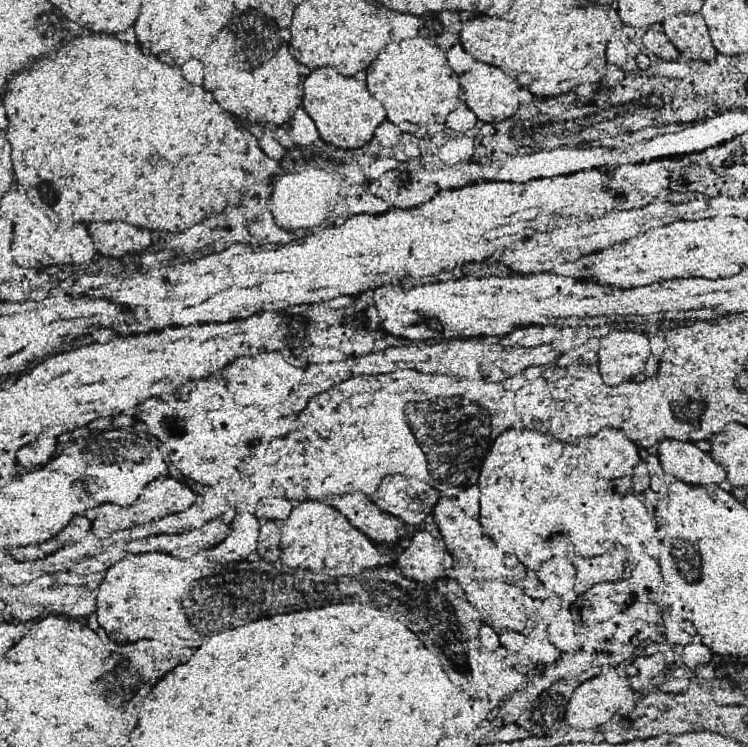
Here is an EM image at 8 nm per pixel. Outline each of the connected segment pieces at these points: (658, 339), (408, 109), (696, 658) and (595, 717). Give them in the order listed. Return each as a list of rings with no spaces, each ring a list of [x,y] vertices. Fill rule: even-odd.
[[[657,333],[654,335],[650,335],[648,336],[648,339],[649,339],[651,351],[653,351],[653,355],[661,359],[665,351],[665,341],[662,334]]]
[[[421,37],[389,41],[367,67],[367,75],[367,87],[383,105],[387,119],[408,134],[414,134],[419,127],[444,124],[461,93],[461,81],[449,67],[445,53]]]
[[[699,641],[695,643],[689,643],[683,647],[683,653],[681,653],[681,659],[683,663],[689,667],[689,669],[695,669],[699,665],[705,665],[709,659],[713,657],[713,653]]]
[[[614,670],[581,683],[569,701],[569,727],[595,729],[605,725],[623,707],[628,694],[622,678]]]

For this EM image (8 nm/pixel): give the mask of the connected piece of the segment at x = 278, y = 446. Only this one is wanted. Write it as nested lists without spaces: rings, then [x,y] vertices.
[[[413,369],[347,379],[321,393],[315,403],[309,403],[283,439],[269,443],[265,463],[271,477],[271,495],[299,501],[309,497],[333,501],[339,495],[361,491],[371,497],[385,475],[401,473],[429,483],[441,495],[457,497],[463,489],[477,485],[481,467],[493,449],[493,439],[501,435],[501,429],[507,431],[515,423],[517,413],[513,409],[513,393],[503,385],[473,383],[453,379],[451,375],[429,375]]]

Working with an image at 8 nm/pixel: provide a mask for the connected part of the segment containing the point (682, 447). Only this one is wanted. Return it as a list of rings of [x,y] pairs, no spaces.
[[[667,439],[659,445],[659,459],[669,475],[691,485],[719,485],[727,473],[691,441]]]

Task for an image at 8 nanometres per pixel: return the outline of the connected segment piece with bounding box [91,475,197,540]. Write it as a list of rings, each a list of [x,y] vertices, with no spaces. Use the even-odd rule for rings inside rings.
[[[157,477],[153,483],[149,483],[143,493],[139,495],[139,499],[131,505],[113,505],[113,503],[103,503],[97,507],[97,519],[92,522],[91,532],[96,540],[105,539],[109,535],[113,535],[115,531],[121,531],[121,529],[129,529],[133,525],[141,525],[141,523],[149,523],[149,521],[155,521],[155,519],[161,519],[165,515],[171,515],[171,513],[179,513],[187,507],[191,507],[193,503],[197,501],[197,493],[187,487],[185,483],[181,483],[179,479],[175,477]]]

